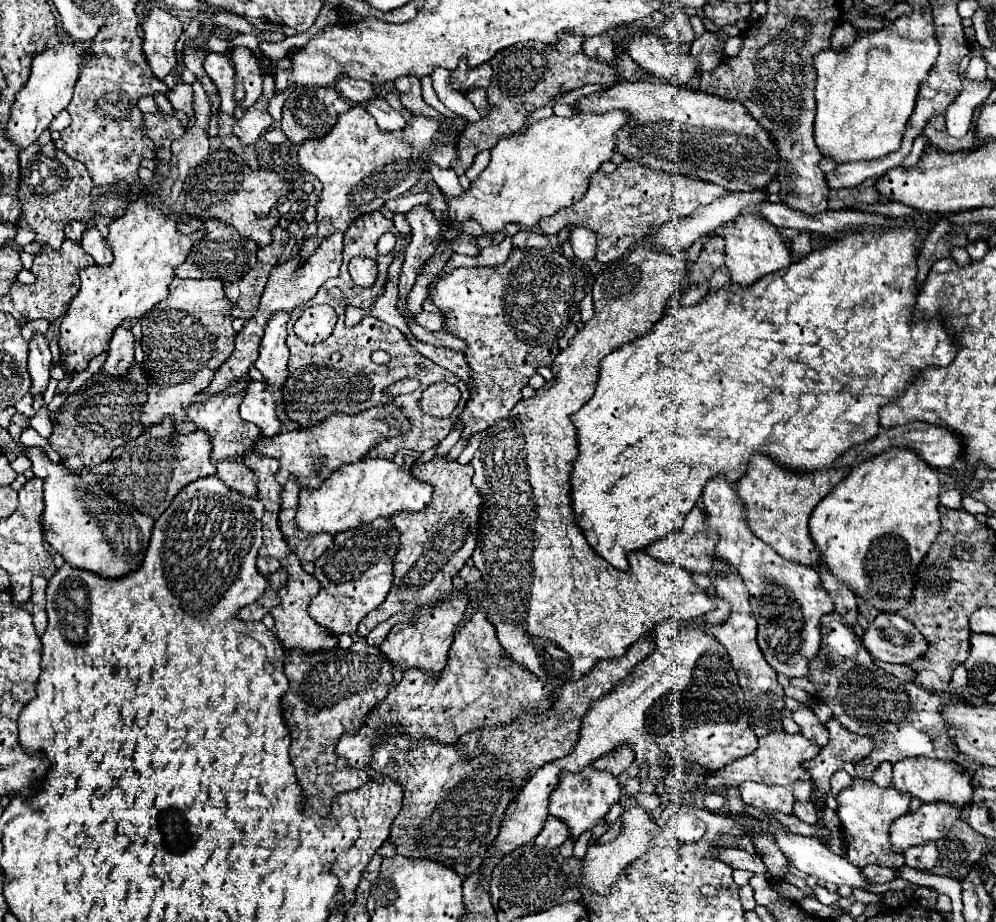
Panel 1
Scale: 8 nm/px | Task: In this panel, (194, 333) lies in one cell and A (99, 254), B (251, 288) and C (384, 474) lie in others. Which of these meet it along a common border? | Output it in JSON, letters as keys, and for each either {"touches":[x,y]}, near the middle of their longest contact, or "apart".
{"A":"apart","B":{"touches":[230,300]},"C":"apart"}

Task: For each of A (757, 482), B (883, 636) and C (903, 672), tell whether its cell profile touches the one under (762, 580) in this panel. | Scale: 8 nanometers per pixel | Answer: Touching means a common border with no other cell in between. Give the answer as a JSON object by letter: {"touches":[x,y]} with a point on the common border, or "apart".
{"A":{"touches":[761,538]},"B":"apart","C":"apart"}

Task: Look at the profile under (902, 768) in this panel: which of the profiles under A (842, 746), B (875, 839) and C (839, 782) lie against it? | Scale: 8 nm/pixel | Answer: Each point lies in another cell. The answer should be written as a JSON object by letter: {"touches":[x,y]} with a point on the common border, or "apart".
{"A":"apart","B":{"touches":[901,791]},"C":"apart"}

